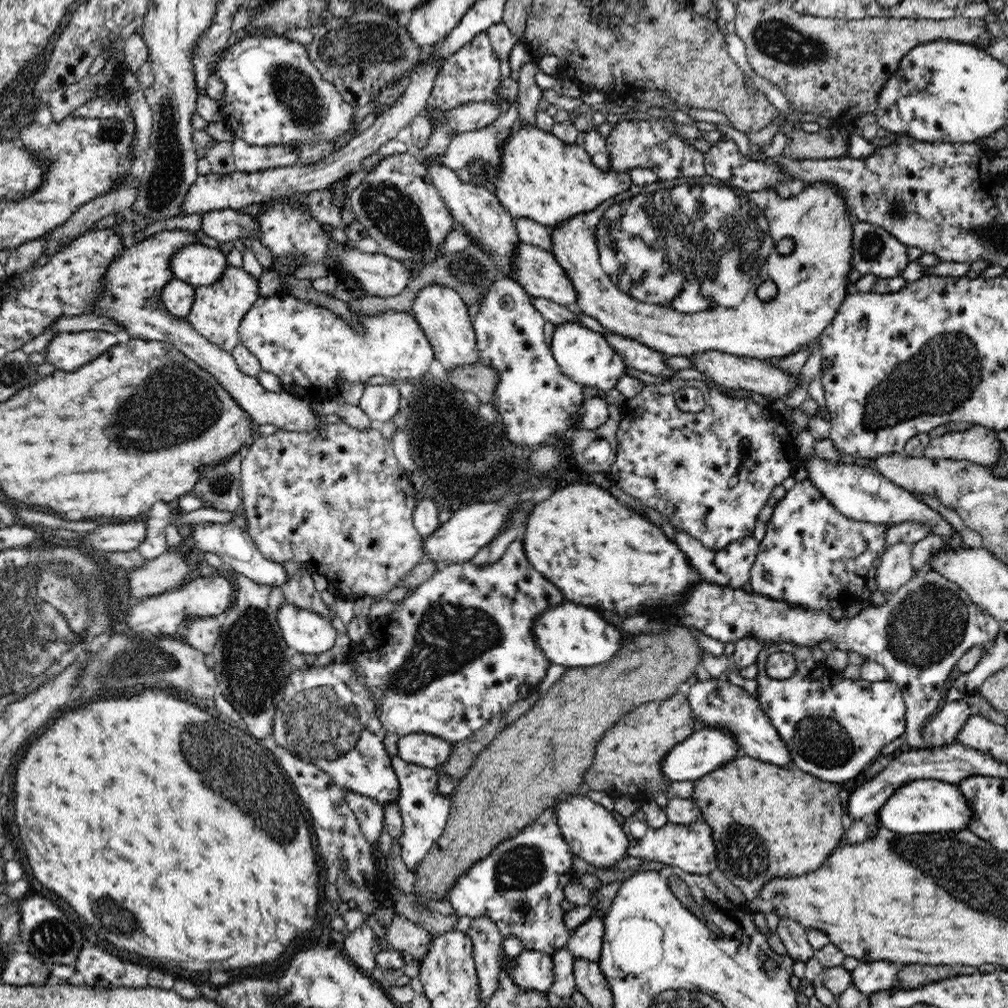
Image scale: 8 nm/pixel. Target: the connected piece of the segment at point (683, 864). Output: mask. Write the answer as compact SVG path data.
M641 810L626 817L622 829L628 837L627 856L655 860L667 866L678 867L690 874L708 875L716 870L716 849L712 840L712 829L704 821L694 824L668 823L662 828L652 829L646 823L646 817Z

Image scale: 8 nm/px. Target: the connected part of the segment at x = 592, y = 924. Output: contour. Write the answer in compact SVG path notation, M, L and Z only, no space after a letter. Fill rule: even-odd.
M590 915L585 923L569 931L567 947L573 957L600 962L604 929L602 917Z

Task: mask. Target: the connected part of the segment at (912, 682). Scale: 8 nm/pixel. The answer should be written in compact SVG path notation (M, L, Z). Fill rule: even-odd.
M935 570L928 571L925 576L913 576L884 604L868 606L855 617L843 617L839 621L823 610L807 610L742 588L704 581L694 583L688 596L670 612L672 614L661 616L662 620L693 626L724 644L744 637L758 637L763 643L792 642L815 649L821 640L829 640L838 650L853 650L876 661L886 669L888 680L903 694L907 713L904 738L910 750L923 749L923 729L940 710L952 668L969 648L980 645L985 649L996 638L1001 624L974 604L958 584Z

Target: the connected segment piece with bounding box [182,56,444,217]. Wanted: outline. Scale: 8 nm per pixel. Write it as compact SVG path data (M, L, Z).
M430 56L422 64L422 68L418 68L416 72L403 80L402 96L390 108L376 117L375 122L369 128L353 136L345 146L340 147L331 155L324 157L321 161L316 161L316 164L304 166L298 164L288 165L251 173L236 170L230 174L223 175L212 172L206 175L198 175L184 197L182 213L187 217L192 214L204 214L214 210L231 209L238 211L244 206L266 204L266 202L278 200L278 198L284 195L291 196L292 193L300 195L313 190L326 189L334 182L346 178L352 172L360 169L361 161L364 158L376 152L382 144L391 138L396 138L400 132L405 132L412 119L420 110L426 108L436 75L443 62L443 58L431 58Z

